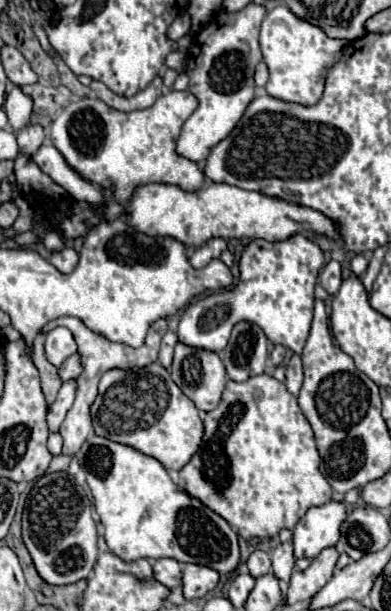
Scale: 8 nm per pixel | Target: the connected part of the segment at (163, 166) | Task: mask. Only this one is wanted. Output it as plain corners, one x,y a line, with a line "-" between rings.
167,91
163,93
151,107
131,111
131,113
121,113
111,107
107,107
101,99
81,99
75,103
69,103
59,117
55,117
51,125
51,141
53,145
61,151
65,161
87,181
101,185
103,189
113,189
115,191
115,201
125,203
131,199
131,193
137,185
143,183
167,183
167,185
177,185
179,189
193,193
203,187
205,175
199,169
197,163
179,157
175,153
175,143
181,133
183,121
197,109
197,99
193,97
191,91

